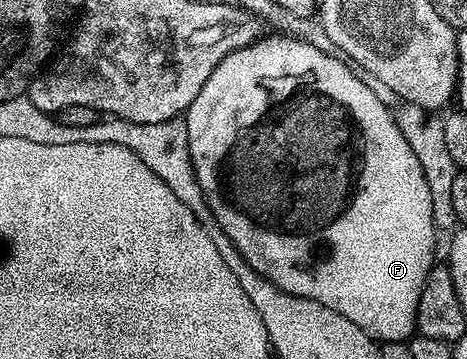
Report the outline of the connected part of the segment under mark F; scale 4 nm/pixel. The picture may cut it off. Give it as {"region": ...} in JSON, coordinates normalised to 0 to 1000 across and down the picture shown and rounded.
{"region":[[[580,97],[578,109],[561,103],[548,120],[478,159],[478,170],[460,181],[460,203],[443,214],[435,248],[426,248],[418,281],[409,281],[403,309],[394,312],[405,446],[439,568],[448,574],[458,624],[467,635],[473,630],[471,652],[488,674],[490,666],[499,674],[497,696],[516,710],[550,766],[580,783],[580,794],[606,816],[657,827],[666,838],[683,838],[683,850],[700,850],[700,861],[717,861],[717,872],[734,872],[743,894],[760,894],[760,905],[769,905],[769,916],[786,925],[801,950],[869,953],[893,919],[897,816],[906,816],[906,783],[914,783],[914,760],[931,738],[927,685],[940,663],[923,604],[923,526],[914,526],[914,493],[906,493],[906,471],[889,426],[880,426],[880,404],[872,404],[863,370],[854,370],[837,298],[833,309],[831,292],[779,231],[784,223],[737,162],[719,164],[675,136],[675,125],[653,123],[621,97]]]}

